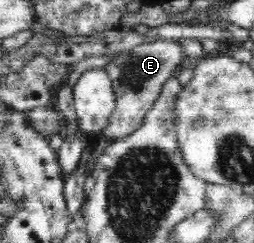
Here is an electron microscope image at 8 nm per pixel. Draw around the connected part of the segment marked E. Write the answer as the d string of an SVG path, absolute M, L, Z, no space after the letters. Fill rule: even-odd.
M158 38L153 42L139 43L139 46L110 60L104 67L104 71L111 78L116 99L115 110L111 114L109 124L101 130L101 133L106 136L107 142L123 138L143 124L147 111L162 94L163 84L169 78L177 76L185 56L179 39Z

